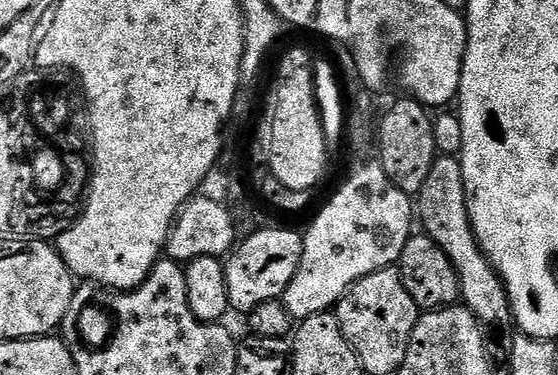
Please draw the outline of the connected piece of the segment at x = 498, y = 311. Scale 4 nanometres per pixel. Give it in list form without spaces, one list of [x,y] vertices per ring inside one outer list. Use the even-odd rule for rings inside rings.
[[[440,155],[425,178],[425,186],[417,194],[417,220],[423,223],[422,231],[445,250],[449,262],[457,270],[459,295],[462,307],[468,308],[484,329],[511,328],[513,317],[511,303],[507,297],[507,287],[503,279],[493,270],[485,258],[479,241],[471,229],[471,219],[465,198],[463,171],[454,155]]]

